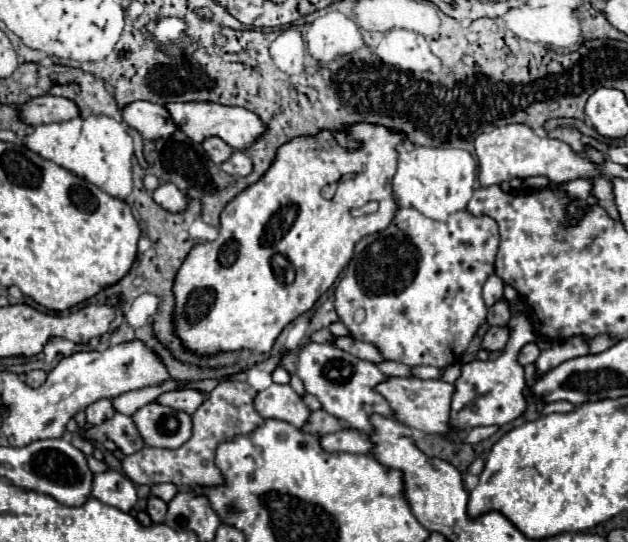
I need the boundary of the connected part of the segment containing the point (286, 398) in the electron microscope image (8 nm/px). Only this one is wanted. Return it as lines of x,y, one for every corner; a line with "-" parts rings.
270,384
266,390
258,392
254,398
254,408
262,418
282,420
296,428
310,416
310,410
306,410
302,398
294,394
288,384

